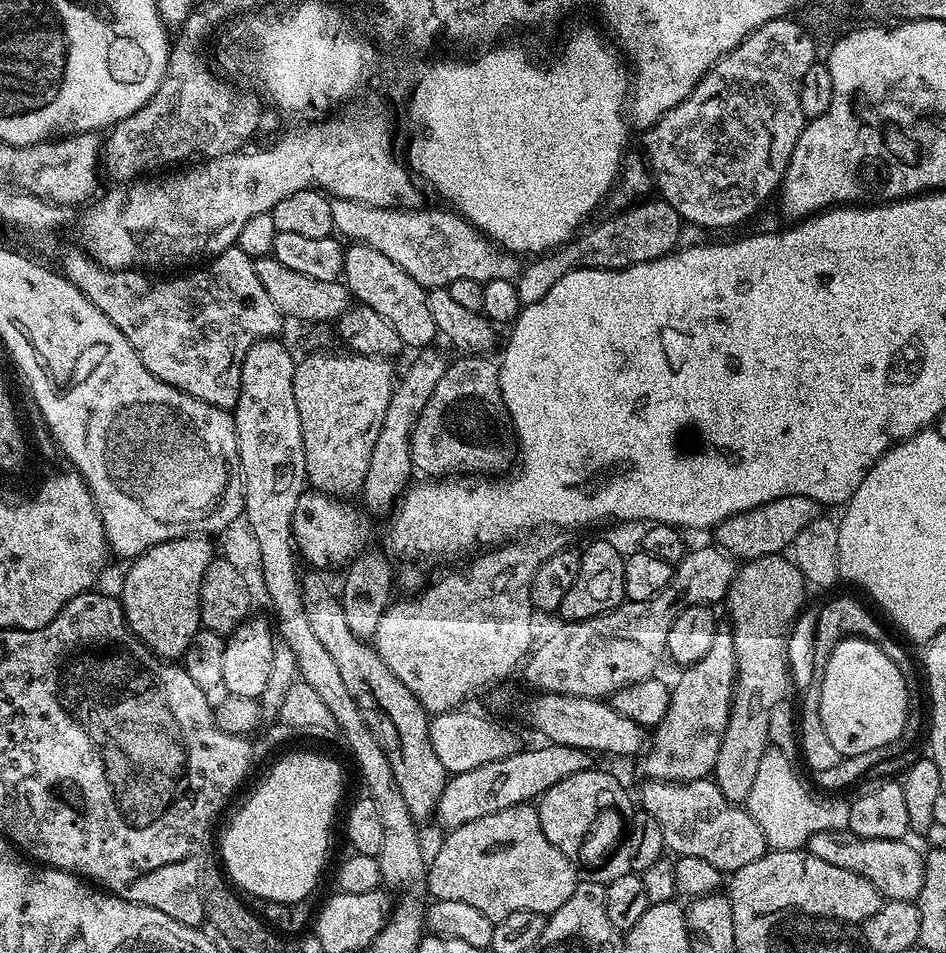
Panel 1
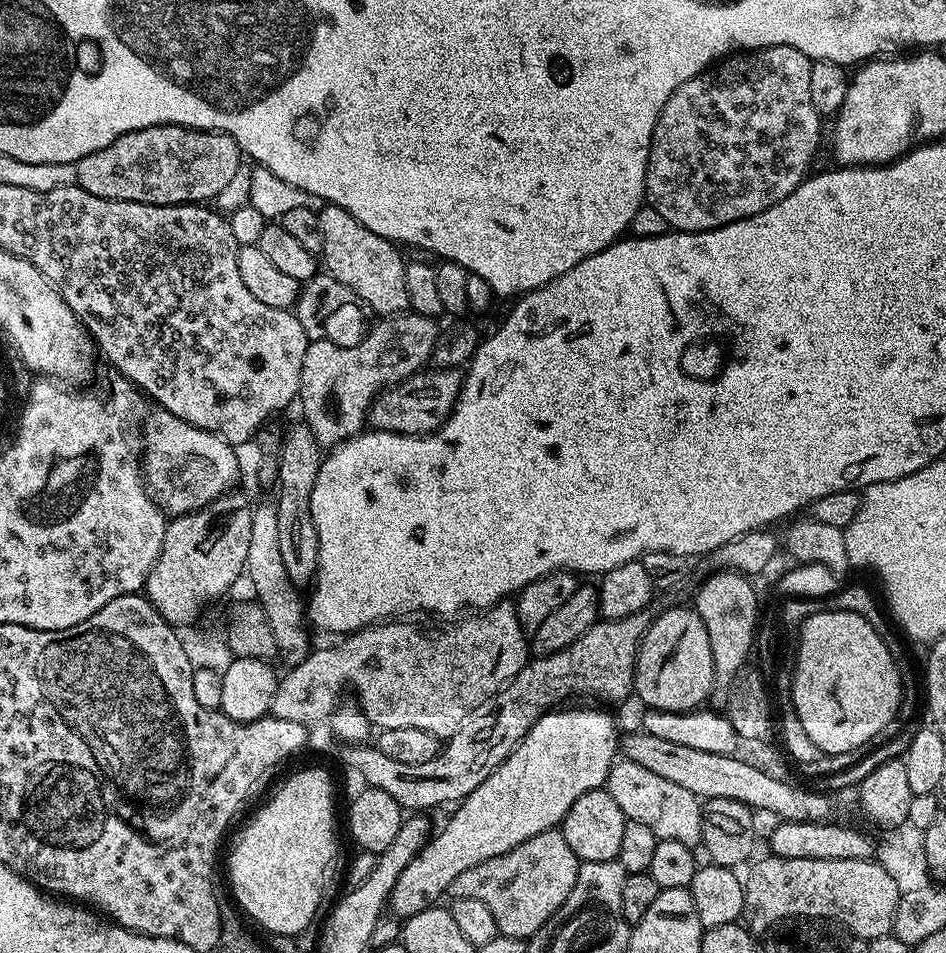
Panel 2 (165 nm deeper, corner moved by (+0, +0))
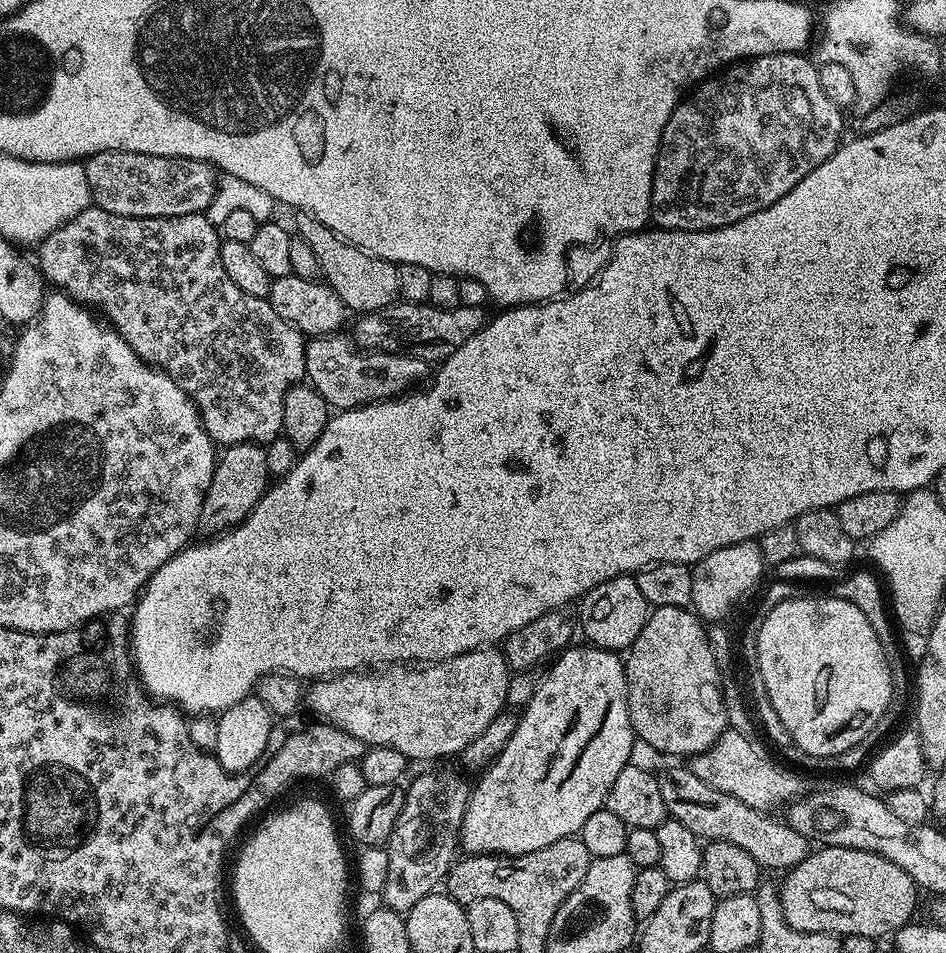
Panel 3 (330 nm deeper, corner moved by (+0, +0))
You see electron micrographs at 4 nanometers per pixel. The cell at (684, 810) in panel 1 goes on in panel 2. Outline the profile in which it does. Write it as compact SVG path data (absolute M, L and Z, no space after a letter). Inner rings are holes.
M620 758L608 771L606 791L610 798L614 798L614 802L618 802L618 810L622 810L625 818L650 826L657 840L673 840L689 846L701 843L700 831L704 817L702 804L698 797L683 786L674 786L674 782L666 778L650 774L650 770L646 770L646 766L638 766L638 762Z

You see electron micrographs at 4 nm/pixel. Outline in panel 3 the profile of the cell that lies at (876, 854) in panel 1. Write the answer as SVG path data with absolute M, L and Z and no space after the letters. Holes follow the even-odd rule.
M691 767L664 768L658 772L656 781L668 816L682 822L682 826L686 826L686 830L699 836L701 841L734 842L734 846L742 846L742 850L746 850L746 854L750 854L750 858L754 858L754 862L764 870L768 870L768 868L787 870L798 866L798 862L802 862L808 857L810 841L807 836L798 834L798 830L794 830L783 819L775 820L775 815L754 810L750 806L746 806L746 802L738 802L738 798L734 798L722 790L714 790L710 786L706 786L706 782L702 782L702 778L698 778L698 774L694 774Z

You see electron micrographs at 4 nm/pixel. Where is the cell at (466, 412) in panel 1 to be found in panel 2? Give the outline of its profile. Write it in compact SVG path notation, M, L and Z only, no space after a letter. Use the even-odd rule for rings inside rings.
M442 368L436 371L421 370L407 376L399 384L391 385L376 396L370 406L367 423L377 432L401 432L407 436L427 436L437 432L456 405L462 376L457 369Z

